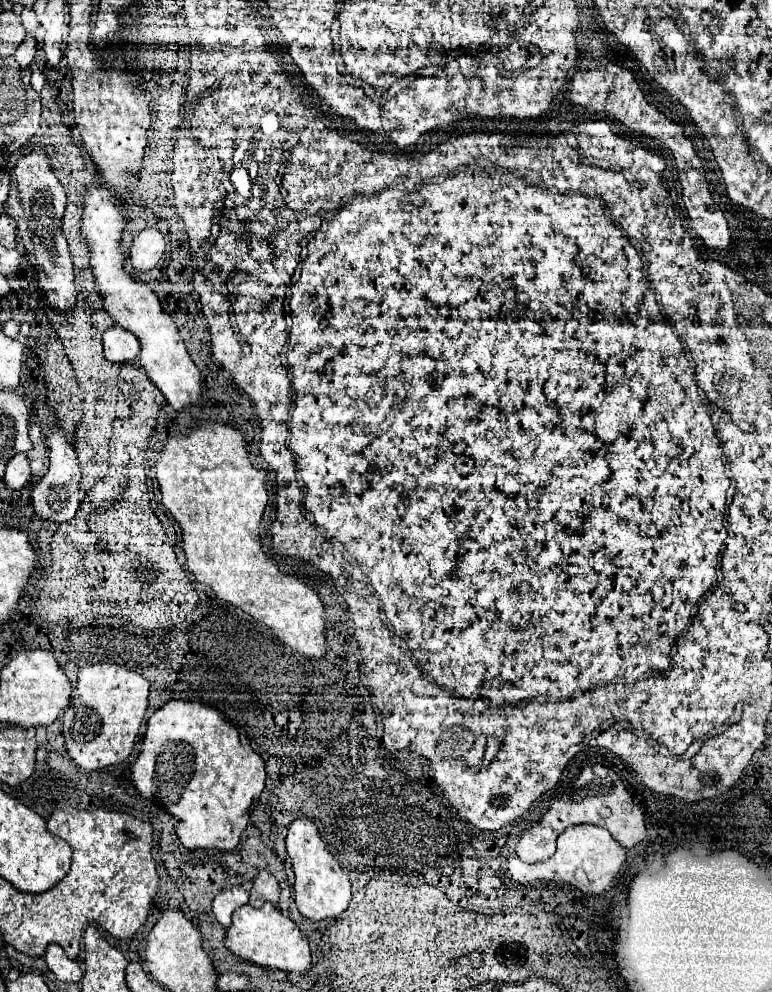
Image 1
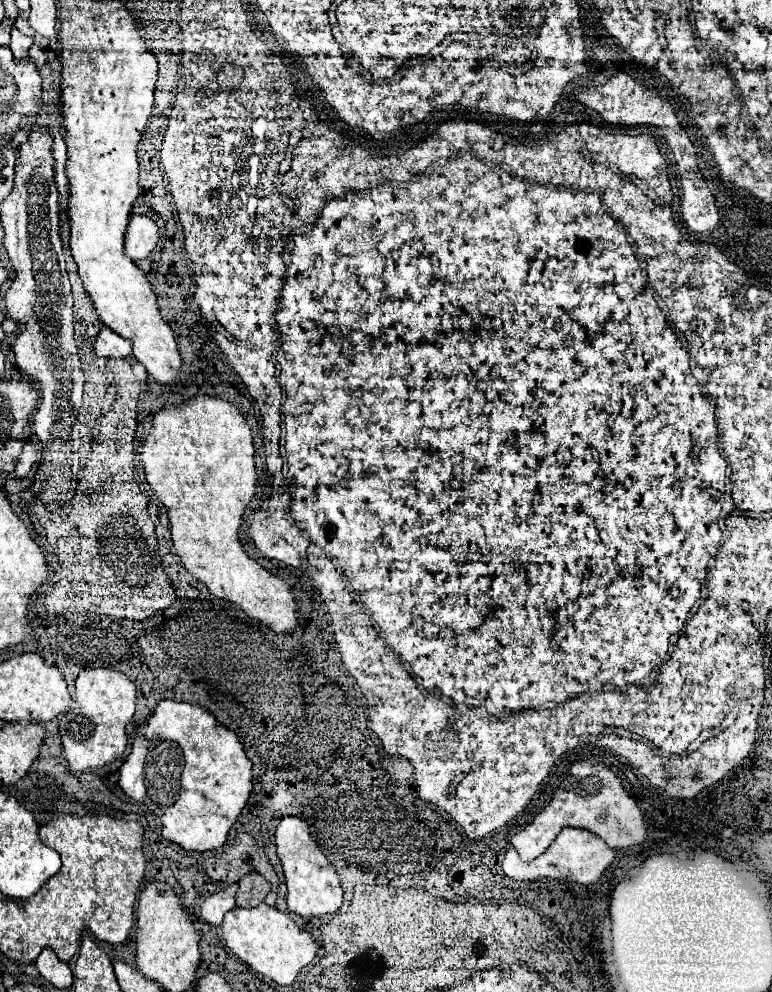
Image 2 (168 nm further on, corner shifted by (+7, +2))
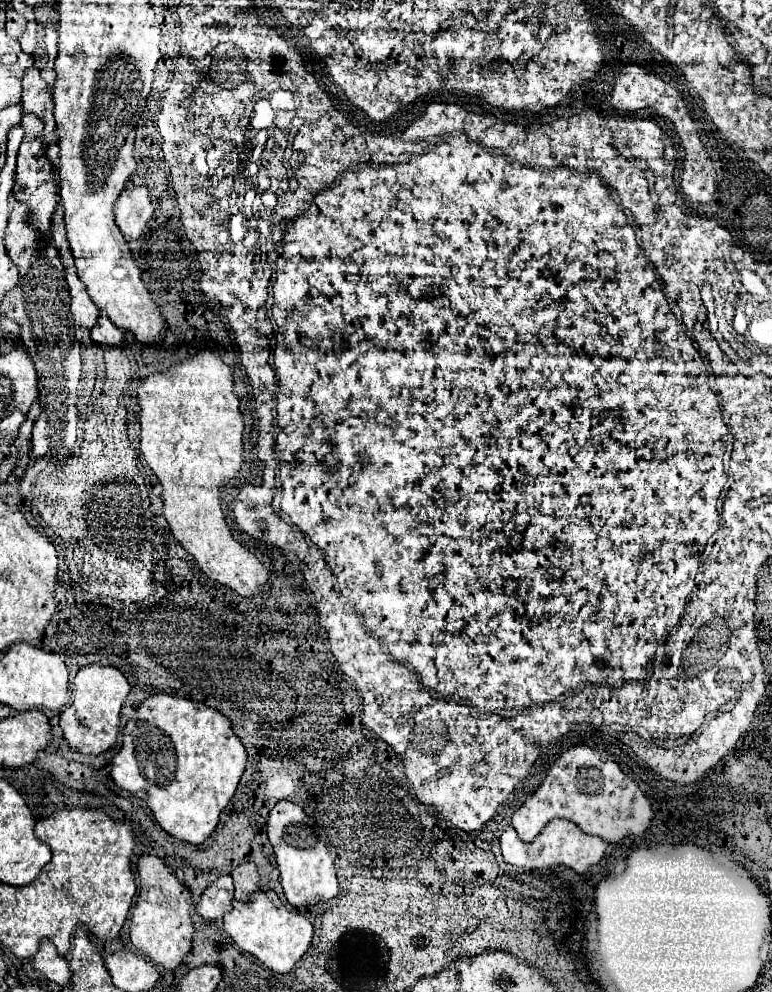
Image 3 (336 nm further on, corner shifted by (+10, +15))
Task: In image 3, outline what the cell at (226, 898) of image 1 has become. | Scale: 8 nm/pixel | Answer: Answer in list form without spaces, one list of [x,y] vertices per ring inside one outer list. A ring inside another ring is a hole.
[[[223,875],[219,879],[215,879],[201,895],[201,901],[197,905],[197,913],[203,919],[215,921],[219,917],[223,917],[223,913],[227,913],[231,909],[231,901],[233,901],[233,881],[231,875]]]

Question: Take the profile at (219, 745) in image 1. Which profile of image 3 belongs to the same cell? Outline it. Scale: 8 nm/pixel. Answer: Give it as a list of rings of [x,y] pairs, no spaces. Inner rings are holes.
[[[159,693],[145,699],[137,709],[135,717],[125,725],[123,747],[111,761],[111,777],[121,789],[141,797],[153,811],[157,823],[169,835],[183,839],[187,843],[203,843],[215,831],[219,823],[219,815],[229,803],[229,799],[233,797],[237,783],[245,771],[245,765],[247,765],[245,747],[239,741],[239,737],[233,733],[231,721],[225,715],[221,715],[219,711],[207,705],[193,703],[183,697]]]

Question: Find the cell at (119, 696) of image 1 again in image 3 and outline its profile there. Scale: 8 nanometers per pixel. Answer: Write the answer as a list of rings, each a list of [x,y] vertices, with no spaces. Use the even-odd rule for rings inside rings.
[[[103,665],[81,667],[73,681],[71,703],[65,707],[59,721],[63,727],[63,737],[67,739],[69,747],[83,755],[99,755],[111,749],[117,741],[119,711],[127,695],[129,695],[129,683],[119,669]]]

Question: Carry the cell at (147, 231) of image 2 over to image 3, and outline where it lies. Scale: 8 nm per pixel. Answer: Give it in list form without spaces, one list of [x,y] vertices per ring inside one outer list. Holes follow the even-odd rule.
[[[127,187],[121,191],[115,203],[115,223],[125,239],[141,237],[151,215],[153,205],[147,187]]]

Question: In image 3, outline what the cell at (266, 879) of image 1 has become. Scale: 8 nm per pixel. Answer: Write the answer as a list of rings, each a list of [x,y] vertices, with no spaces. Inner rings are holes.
[[[243,863],[231,871],[233,883],[235,883],[235,899],[247,901],[251,893],[259,889],[259,873],[253,863]]]

